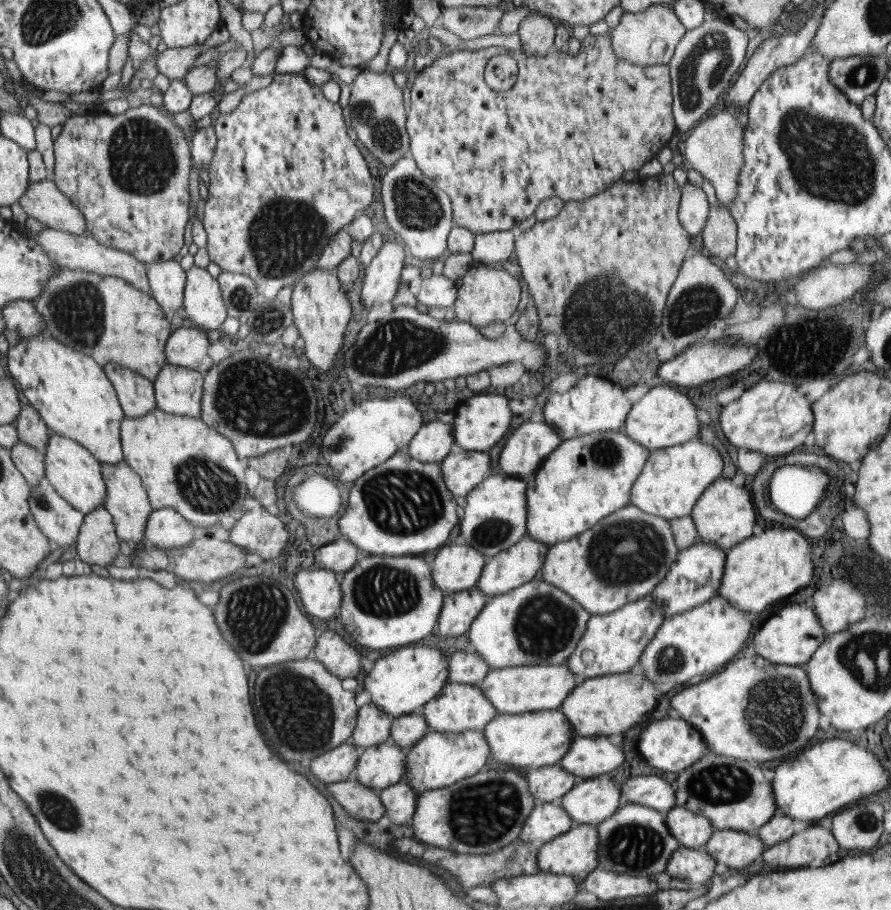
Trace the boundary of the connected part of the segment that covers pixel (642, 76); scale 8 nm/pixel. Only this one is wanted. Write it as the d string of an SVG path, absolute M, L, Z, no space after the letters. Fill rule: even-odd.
M610 30L604 34L588 35L581 42L579 54L572 56L566 53L556 53L556 48L542 57L532 57L523 51L507 51L500 46L490 46L482 50L455 50L446 54L444 58L438 59L431 66L418 71L416 80L412 84L410 113L408 114L407 132L411 138L410 154L417 161L417 167L429 177L430 180L438 180L442 188L446 188L450 200L453 200L454 220L458 226L471 230L475 235L490 232L516 230L522 220L535 214L536 208L540 206L541 200L550 197L558 197L563 201L586 200L607 190L610 184L622 180L626 172L640 171L642 166L656 156L656 152L668 144L674 136L674 118L672 118L672 86L670 86L670 70L667 65L638 66L630 64L617 56L613 51L610 41ZM507 55L516 59L518 66L518 79L514 86L508 91L492 90L484 79L486 64L494 56Z

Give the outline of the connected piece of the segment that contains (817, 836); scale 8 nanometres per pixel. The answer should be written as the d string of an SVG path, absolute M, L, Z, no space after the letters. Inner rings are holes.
M822 826L807 828L797 834L793 834L788 840L784 840L771 847L766 847L762 857L765 863L774 862L787 868L805 868L812 864L814 860L826 860L832 852L837 852L839 844L836 842L832 831Z

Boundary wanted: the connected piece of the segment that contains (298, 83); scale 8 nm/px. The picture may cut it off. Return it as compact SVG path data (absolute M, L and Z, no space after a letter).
M298 72L274 74L274 80L268 88L250 91L232 112L216 114L213 123L217 147L208 169L210 186L208 199L204 204L203 220L203 227L208 236L206 248L210 260L222 271L249 276L263 301L276 300L281 288L296 284L298 279L317 266L322 251L338 231L352 224L354 219L362 216L366 209L370 208L370 204L374 204L374 200L378 200L378 184L374 184L374 172L370 172L370 160L366 160L366 152L362 152L362 144L358 144L358 139L350 138L351 126L347 108L342 108L342 104L330 102L330 96L326 96L322 88L313 86L302 73Z

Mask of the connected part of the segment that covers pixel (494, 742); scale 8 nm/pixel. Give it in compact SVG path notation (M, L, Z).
M560 709L523 714L498 714L482 730L489 743L491 758L520 768L542 768L560 763L577 738L568 717Z

